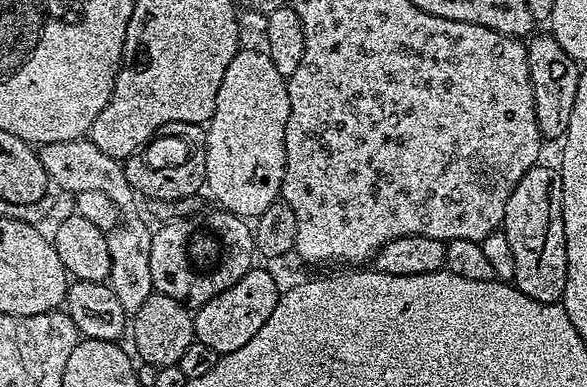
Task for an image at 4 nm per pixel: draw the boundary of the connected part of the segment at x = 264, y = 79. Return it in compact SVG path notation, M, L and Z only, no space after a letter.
M243 47L224 70L216 110L205 129L205 187L225 211L256 218L279 199L286 165L284 126L290 113L286 81L287 77L272 66L270 55L254 48Z

